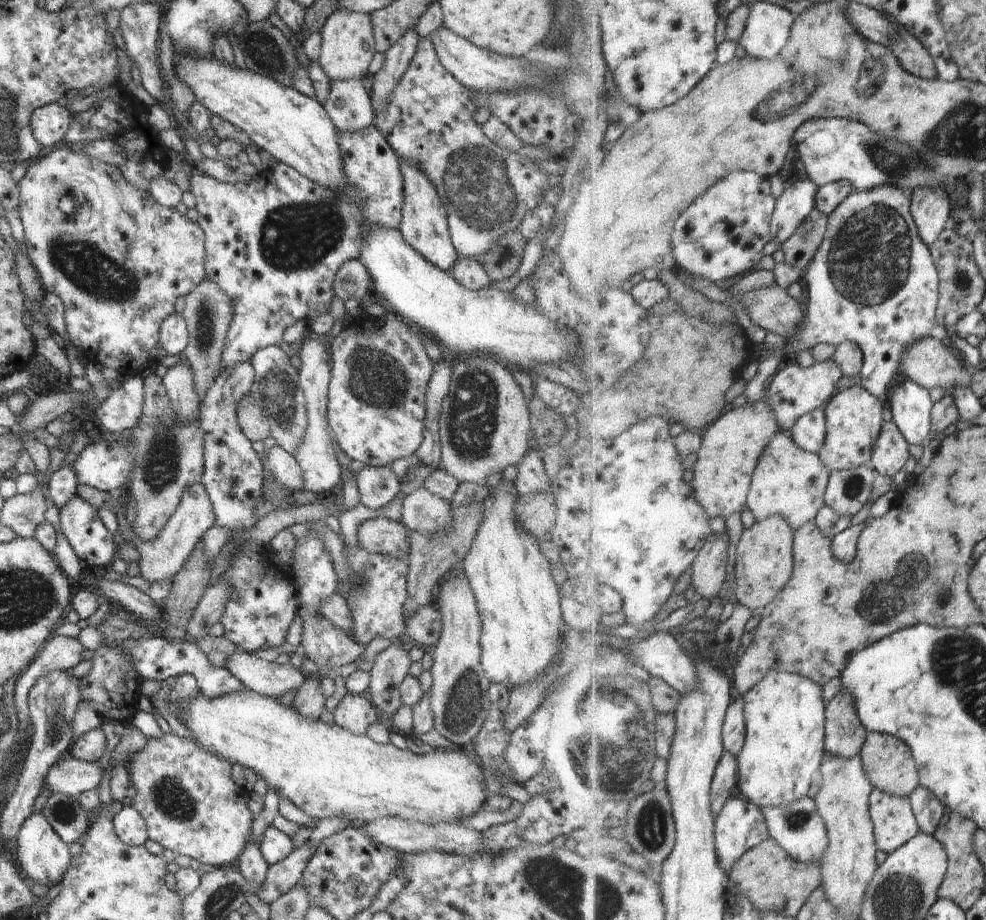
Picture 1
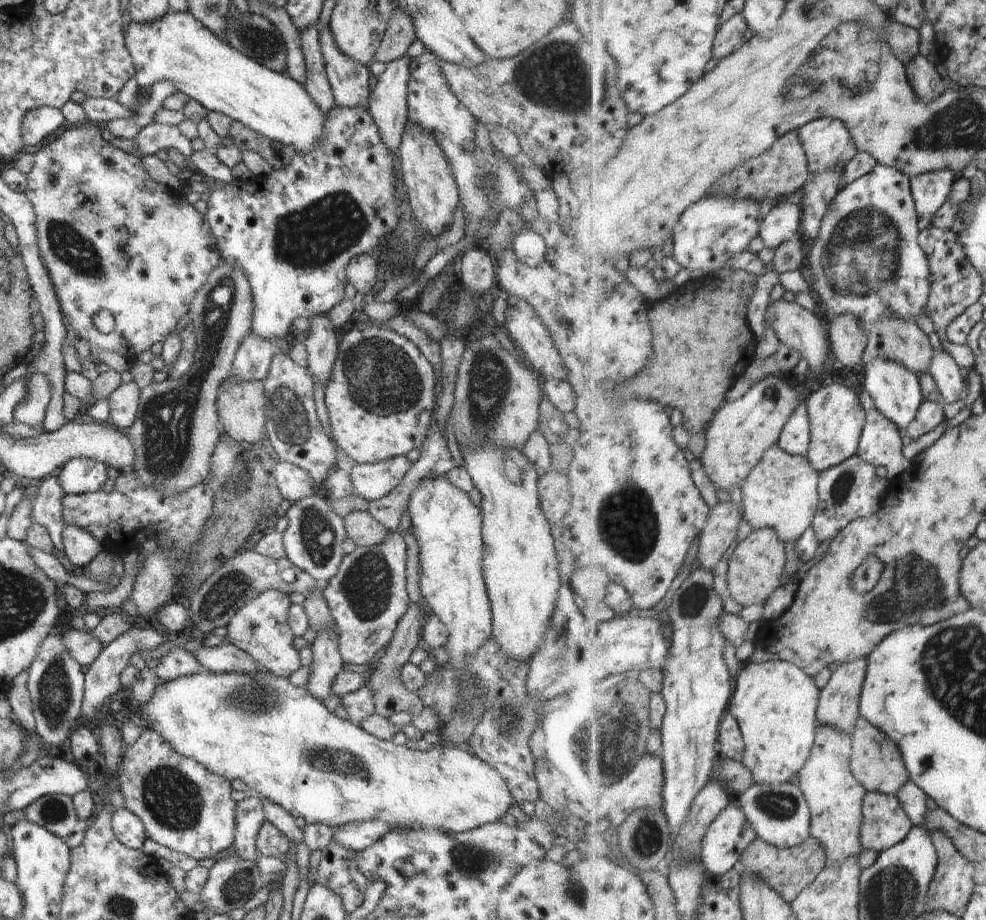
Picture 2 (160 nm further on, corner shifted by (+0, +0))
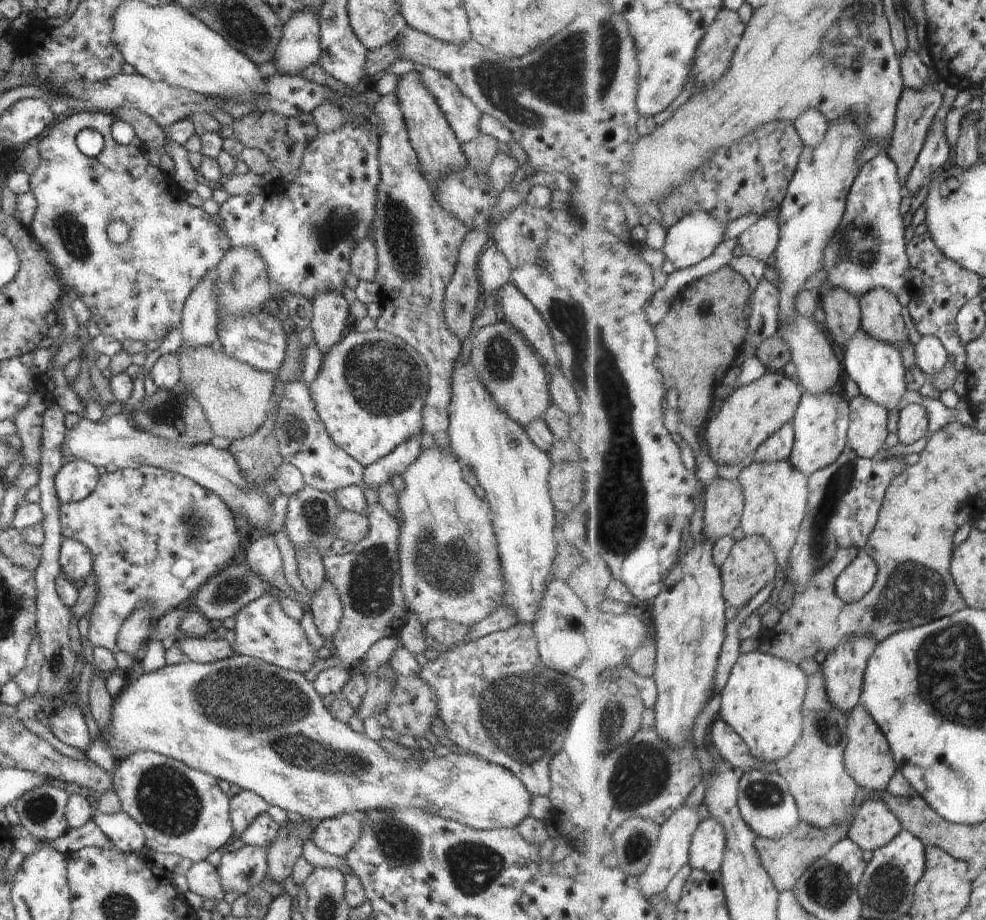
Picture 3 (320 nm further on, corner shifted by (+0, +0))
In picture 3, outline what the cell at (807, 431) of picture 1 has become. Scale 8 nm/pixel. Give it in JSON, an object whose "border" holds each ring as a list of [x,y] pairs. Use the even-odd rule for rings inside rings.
{"border":[[[788,423],[776,434],[766,441],[760,450],[756,452],[756,460],[759,463],[775,463],[791,460],[796,442],[795,424]]]}

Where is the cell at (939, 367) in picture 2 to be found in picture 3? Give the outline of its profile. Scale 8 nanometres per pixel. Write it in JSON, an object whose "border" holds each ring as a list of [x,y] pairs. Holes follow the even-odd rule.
{"border":[[[923,335],[915,344],[916,362],[929,376],[929,380],[934,378],[944,366],[948,364],[950,355],[946,345],[936,335]]]}

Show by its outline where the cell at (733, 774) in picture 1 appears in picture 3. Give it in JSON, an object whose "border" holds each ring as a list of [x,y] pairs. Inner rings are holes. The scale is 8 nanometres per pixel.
{"border":[[[705,805],[696,808],[680,807],[663,825],[659,843],[649,869],[640,877],[641,891],[647,899],[654,899],[666,894],[666,888],[674,880],[674,876],[691,862],[692,839],[700,828],[700,823],[707,817]]]}

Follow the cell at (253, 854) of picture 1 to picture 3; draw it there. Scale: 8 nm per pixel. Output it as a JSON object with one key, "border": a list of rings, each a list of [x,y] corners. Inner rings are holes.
{"border":[[[241,790],[229,799],[229,817],[235,830],[235,836],[240,836],[248,825],[259,814],[264,814],[271,807],[258,794],[249,790]]]}

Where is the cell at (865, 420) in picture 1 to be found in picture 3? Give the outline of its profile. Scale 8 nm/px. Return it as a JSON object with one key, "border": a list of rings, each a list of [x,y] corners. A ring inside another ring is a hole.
{"border":[[[842,391],[824,395],[804,392],[793,423],[797,437],[791,462],[799,471],[811,477],[816,472],[834,464],[848,446],[851,425],[850,400]]]}

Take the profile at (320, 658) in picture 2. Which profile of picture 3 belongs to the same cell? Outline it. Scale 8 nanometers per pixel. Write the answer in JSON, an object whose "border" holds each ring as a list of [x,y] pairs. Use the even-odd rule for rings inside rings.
{"border":[[[326,578],[314,592],[311,592],[312,602],[309,605],[313,614],[314,626],[324,640],[333,637],[338,630],[343,615],[343,606],[337,588]]]}

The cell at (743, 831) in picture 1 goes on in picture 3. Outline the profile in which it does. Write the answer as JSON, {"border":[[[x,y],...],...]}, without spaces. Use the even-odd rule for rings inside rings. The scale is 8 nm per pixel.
{"border":[[[707,815],[692,839],[690,862],[692,868],[711,873],[720,872],[728,839],[724,825],[718,819]]]}

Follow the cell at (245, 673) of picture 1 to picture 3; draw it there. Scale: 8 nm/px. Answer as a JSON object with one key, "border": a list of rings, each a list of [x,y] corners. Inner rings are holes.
{"border":[[[186,637],[178,640],[176,644],[189,660],[199,663],[219,661],[235,654],[231,645],[224,639]]]}

